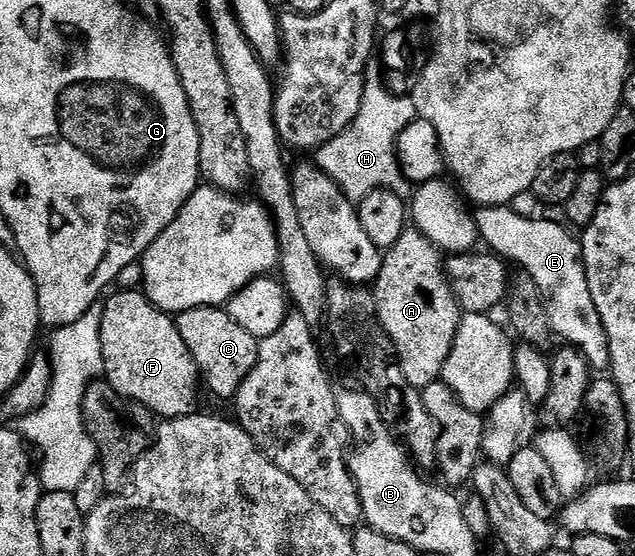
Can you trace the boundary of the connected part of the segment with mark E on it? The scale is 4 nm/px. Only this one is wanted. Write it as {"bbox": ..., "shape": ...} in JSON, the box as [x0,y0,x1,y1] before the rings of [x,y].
{"bbox":[474,205,609,370],"shape":[[[485,205],[476,208],[474,214],[482,244],[492,254],[502,257],[504,262],[519,265],[515,267],[528,273],[537,283],[547,308],[552,334],[556,338],[564,337],[568,346],[578,349],[592,370],[606,370],[609,365],[607,336],[601,315],[597,315],[597,307],[593,307],[593,295],[589,295],[583,246],[576,234],[555,221],[517,215],[505,205]]]}

